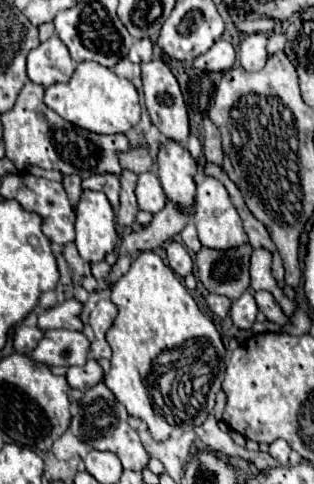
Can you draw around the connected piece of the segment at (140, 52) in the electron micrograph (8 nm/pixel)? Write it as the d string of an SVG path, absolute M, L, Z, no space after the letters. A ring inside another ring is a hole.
M143 38L143 40L137 40L137 42L131 46L129 60L131 60L131 62L135 62L135 64L149 62L149 60L151 60L151 50L153 50L153 44L151 44L151 40L147 40L147 38Z

